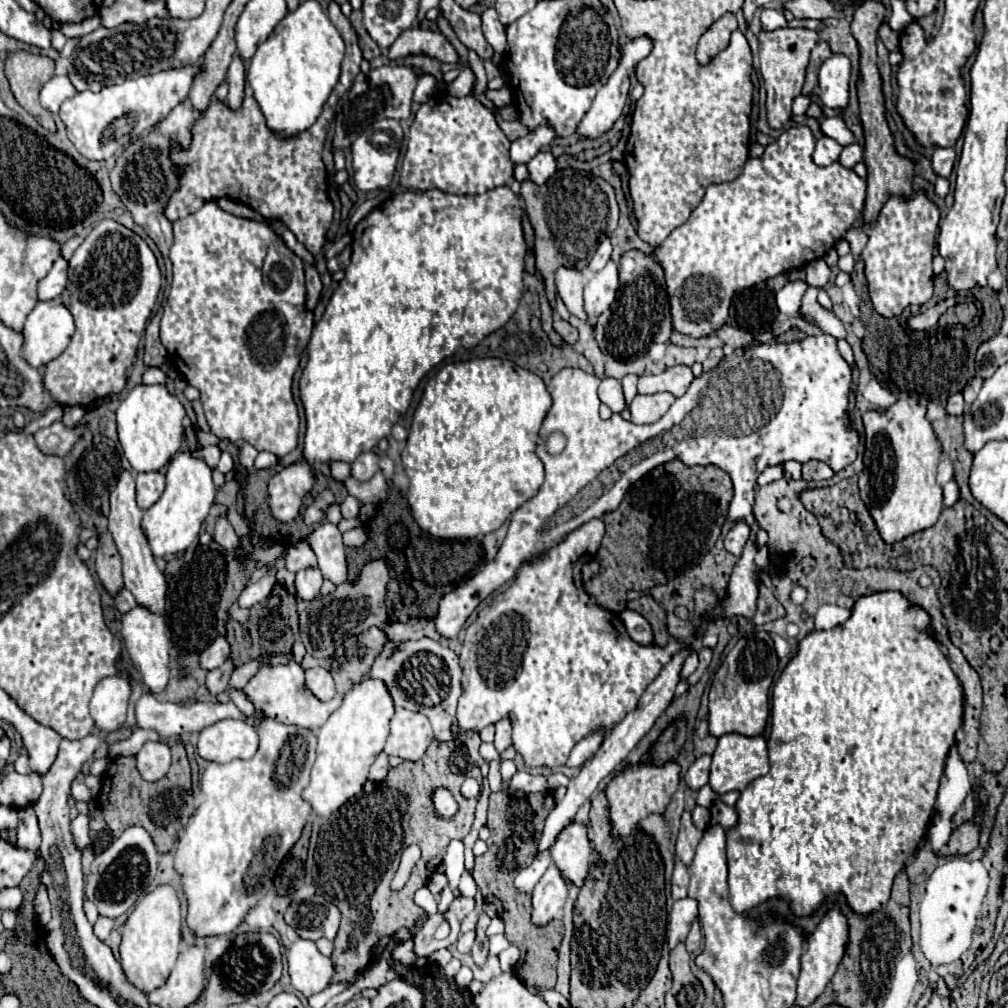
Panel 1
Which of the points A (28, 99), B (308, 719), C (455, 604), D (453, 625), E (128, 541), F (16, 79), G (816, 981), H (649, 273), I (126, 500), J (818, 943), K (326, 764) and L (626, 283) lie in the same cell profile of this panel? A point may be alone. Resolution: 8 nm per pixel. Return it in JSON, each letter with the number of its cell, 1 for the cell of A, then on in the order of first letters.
{"A":1,"B":2,"C":3,"D":3,"E":4,"F":1,"G":5,"H":6,"I":4,"J":5,"K":7,"L":6}

